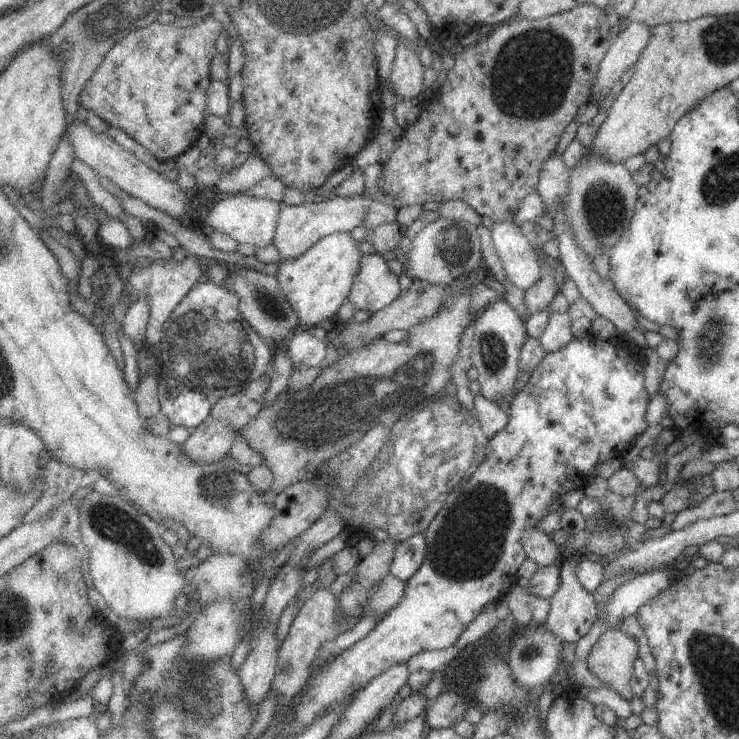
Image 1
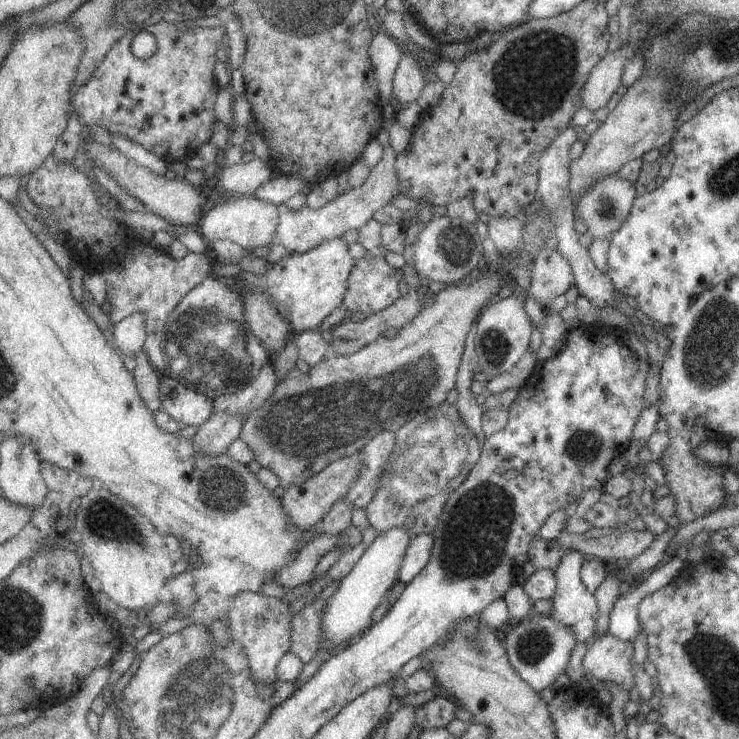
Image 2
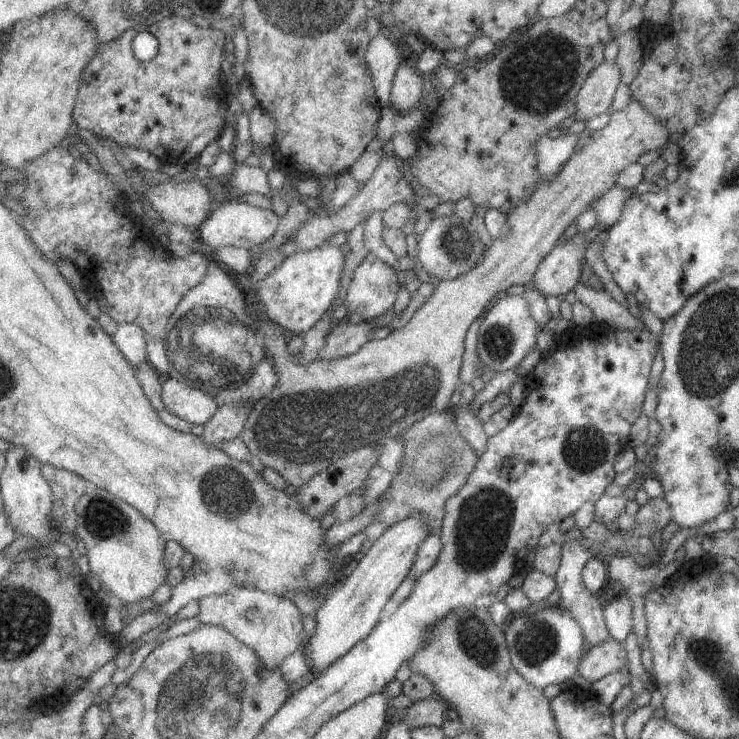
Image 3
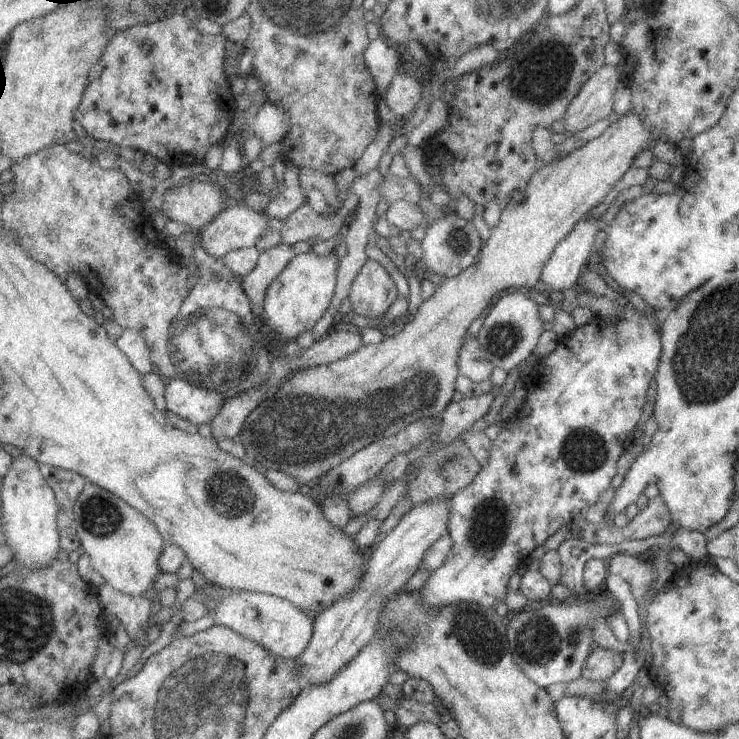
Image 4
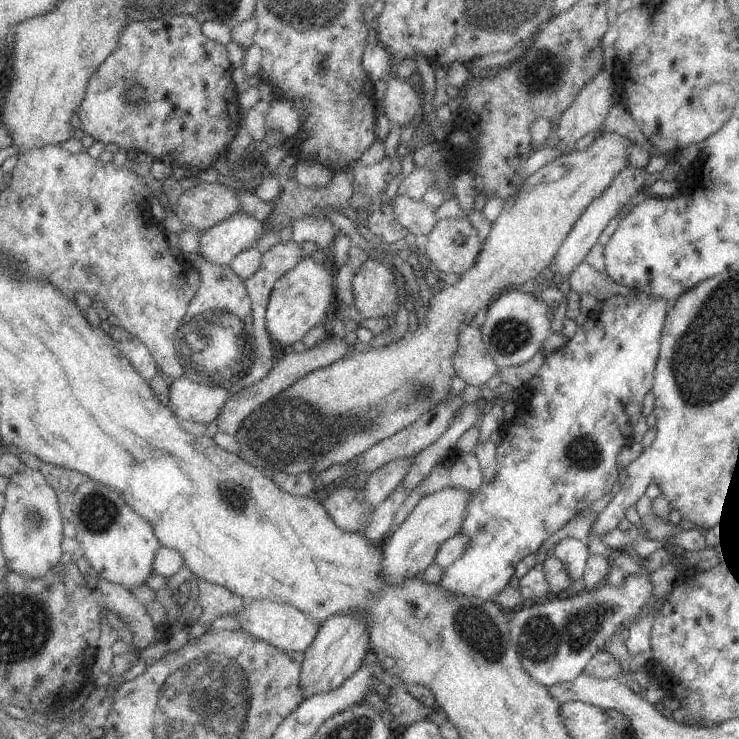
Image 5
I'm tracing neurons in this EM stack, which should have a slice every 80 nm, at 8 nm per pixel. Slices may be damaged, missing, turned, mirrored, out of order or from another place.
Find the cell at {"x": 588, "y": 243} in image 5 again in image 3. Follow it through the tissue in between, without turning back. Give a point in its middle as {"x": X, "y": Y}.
{"x": 561, "y": 270}

